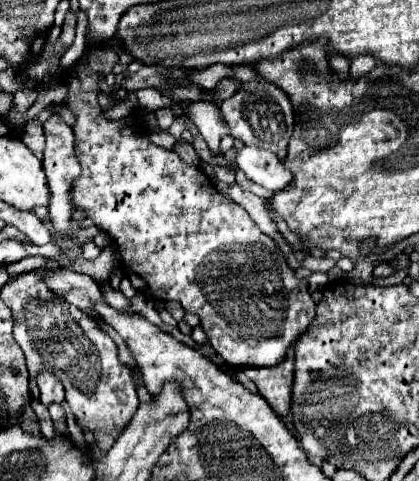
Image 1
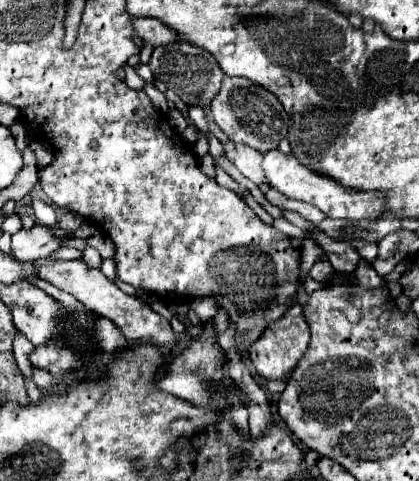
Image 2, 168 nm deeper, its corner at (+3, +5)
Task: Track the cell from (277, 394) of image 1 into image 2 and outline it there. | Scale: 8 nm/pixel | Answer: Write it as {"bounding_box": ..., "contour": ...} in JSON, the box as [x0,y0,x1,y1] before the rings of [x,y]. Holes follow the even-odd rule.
{"bounding_box":[248,304,310,380],"contour":[[[294,304],[294,308],[290,308],[280,320],[272,322],[268,326],[268,330],[264,330],[264,334],[248,348],[250,360],[262,378],[266,378],[266,380],[288,380],[292,368],[302,358],[302,354],[308,346],[308,340],[310,340],[310,330],[308,330],[308,324],[302,316],[302,308],[300,308],[300,304]]]}

